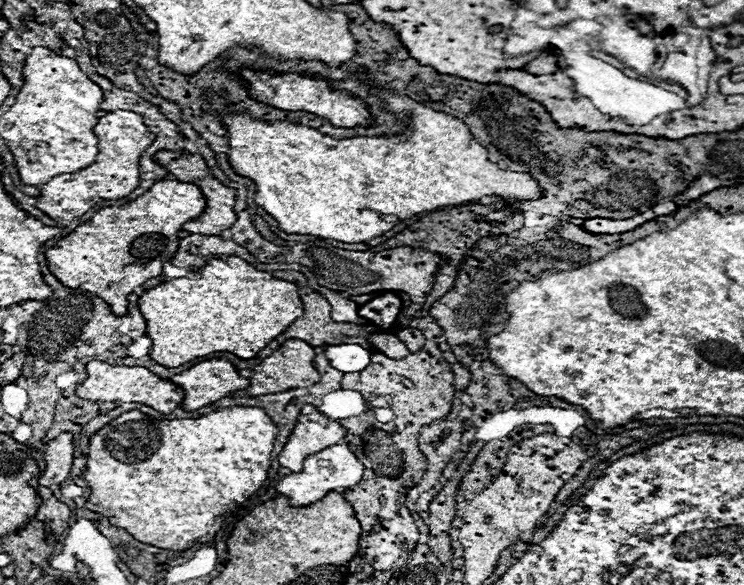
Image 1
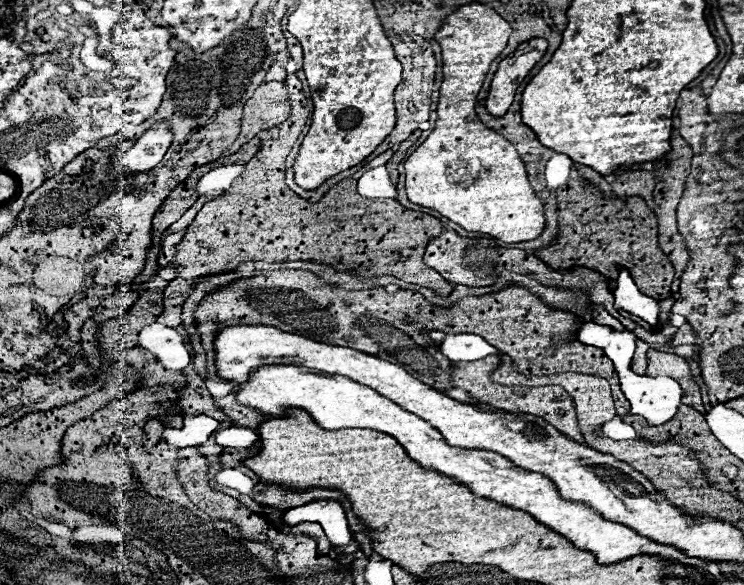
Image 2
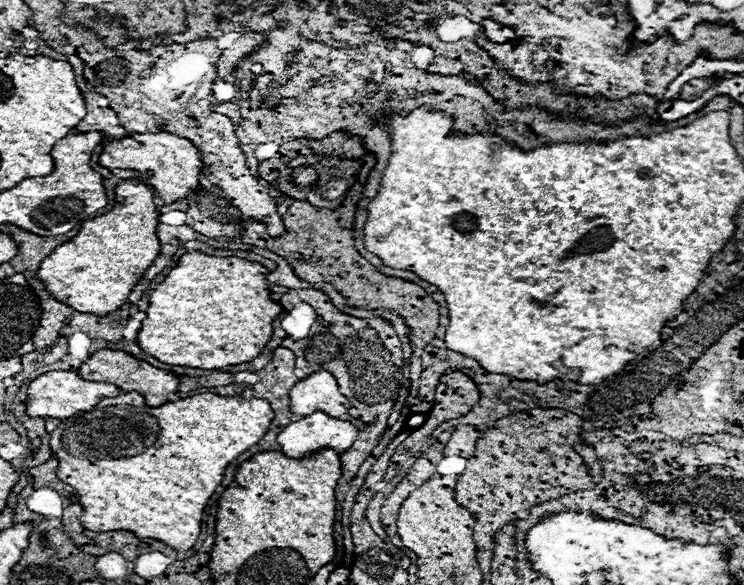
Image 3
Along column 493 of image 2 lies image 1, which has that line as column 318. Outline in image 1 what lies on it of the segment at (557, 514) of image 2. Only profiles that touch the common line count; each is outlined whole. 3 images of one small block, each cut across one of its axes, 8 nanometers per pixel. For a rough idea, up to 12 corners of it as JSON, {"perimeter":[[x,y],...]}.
{"perimeter":[[346,444],[328,446],[286,474],[276,490],[308,506],[362,480]]}

